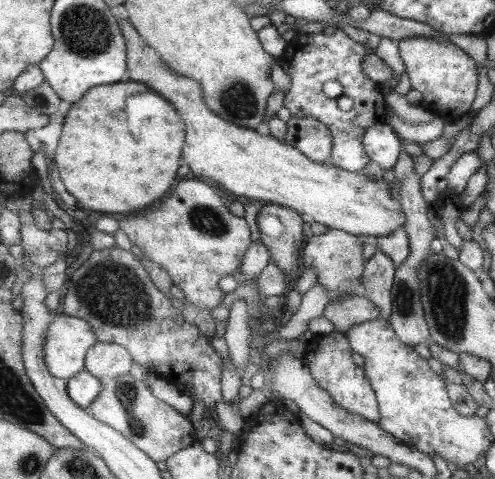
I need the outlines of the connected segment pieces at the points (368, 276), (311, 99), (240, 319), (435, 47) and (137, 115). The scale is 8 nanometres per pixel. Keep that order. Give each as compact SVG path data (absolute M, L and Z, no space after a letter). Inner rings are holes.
M381 251L366 260L360 282L364 296L380 310L379 318L388 320L390 313L390 288L394 277L393 261Z
M336 28L333 34L296 34L295 38L288 42L285 50L279 56L279 66L289 76L289 91L283 98L283 107L287 108L291 117L311 118L321 122L332 136L332 151L329 164L342 167L345 171L361 172L367 164L369 156L362 146L363 134L371 126L382 122L386 114L385 96L382 94L379 84L373 83L363 72L363 58L366 57L367 48L349 39L344 33ZM326 81L336 81L343 88L341 96L352 100L353 106L348 112L342 112L337 107L337 98L329 99L322 93L322 85Z
M236 300L228 308L229 317L222 335L228 348L231 363L237 369L240 378L251 356L249 327L247 327L249 317L247 317L245 305L245 301Z
M423 36L403 38L397 42L398 54L403 62L405 74L409 77L411 89L421 93L421 106L443 123L465 117L474 102L478 72L475 62L453 44L441 44ZM439 100L443 106L439 108ZM437 104L437 106L435 106Z
M119 82L89 89L83 102L72 104L65 122L57 164L67 190L85 206L99 212L131 212L161 198L175 182L181 148L185 140L183 122L173 106L153 94L143 83Z

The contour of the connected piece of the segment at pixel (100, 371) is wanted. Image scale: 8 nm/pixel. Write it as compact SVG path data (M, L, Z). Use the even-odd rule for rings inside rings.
M98 340L97 344L89 349L86 370L101 380L113 380L124 374L129 374L131 372L132 361L130 350L127 350L127 347L117 343L101 342Z

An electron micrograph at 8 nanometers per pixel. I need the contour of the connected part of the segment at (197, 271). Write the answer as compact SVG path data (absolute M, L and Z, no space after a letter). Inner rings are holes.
M191 177L191 180L187 178L187 180L179 182L175 186L175 192L171 192L171 196L165 202L161 202L155 210L151 210L151 212L145 210L143 214L133 216L133 218L125 218L119 224L119 228L129 235L131 244L137 246L151 262L159 264L169 275L172 284L183 293L185 303L177 315L180 321L184 325L197 329L205 338L208 338L208 341L210 341L209 336L215 330L213 330L213 320L207 316L205 310L219 305L223 296L221 290L217 290L217 280L221 276L234 276L238 272L238 266L242 264L242 258L252 243L243 217L233 216L215 192L216 190L209 188L206 183L198 182L194 177Z

